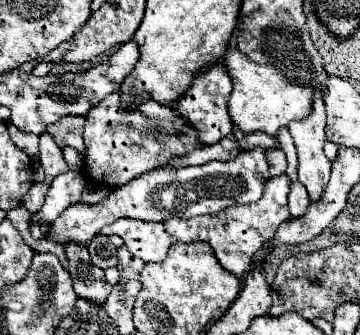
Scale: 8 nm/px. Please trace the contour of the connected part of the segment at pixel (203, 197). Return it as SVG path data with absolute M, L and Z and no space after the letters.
M252 148L252 150L242 150L234 160L228 162L208 162L202 166L190 166L190 168L158 168L152 170L144 176L138 176L136 180L120 186L114 190L114 194L110 194L104 202L88 206L88 204L72 204L58 220L54 220L50 224L48 234L44 236L46 240L58 242L58 244L86 244L90 242L104 226L120 220L120 218L136 218L136 220L144 220L144 222L162 222L168 218L192 218L192 216L200 216L200 214L216 214L232 204L252 204L256 200L260 200L262 196L262 188L264 182L268 180L268 162L266 162L266 154L264 148Z

